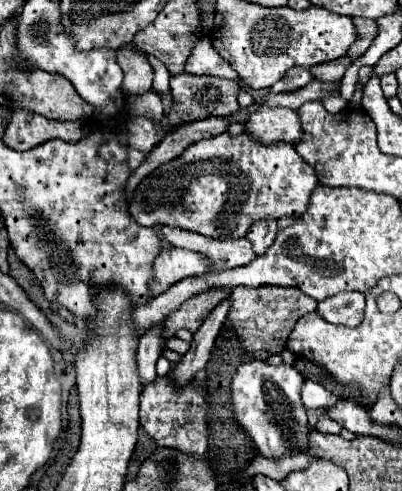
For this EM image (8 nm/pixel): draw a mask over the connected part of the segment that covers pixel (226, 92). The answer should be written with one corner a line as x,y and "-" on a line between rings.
182,72
182,74
170,76
170,86
172,86
174,108
170,110
168,116
164,116
166,128
172,128
174,124
180,124
180,122
208,118
208,116
228,118
240,110
240,104
238,104
240,84
238,82
232,82
226,78
216,78
216,76
196,76
196,74

